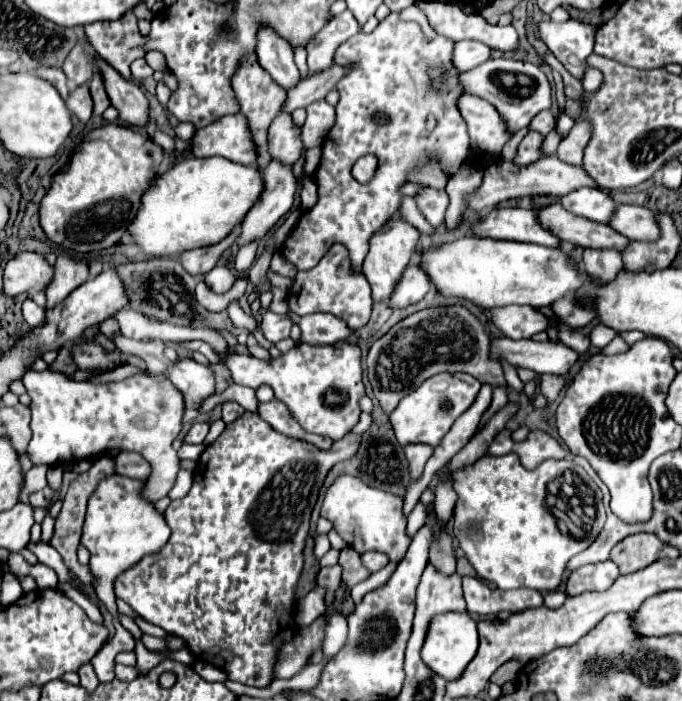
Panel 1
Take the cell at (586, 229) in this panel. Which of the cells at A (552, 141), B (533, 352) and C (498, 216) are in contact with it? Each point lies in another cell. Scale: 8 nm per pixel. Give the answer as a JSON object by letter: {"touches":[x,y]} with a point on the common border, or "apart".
{"A":"apart","B":"apart","C":{"touches":[549,230]}}

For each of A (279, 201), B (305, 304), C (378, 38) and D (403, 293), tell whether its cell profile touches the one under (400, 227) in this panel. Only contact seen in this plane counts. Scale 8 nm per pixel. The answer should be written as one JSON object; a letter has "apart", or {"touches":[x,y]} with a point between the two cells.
{"A":"apart","B":{"touches":[369,284]},"C":{"touches":[371,237]},"D":{"touches":[400,279]}}

